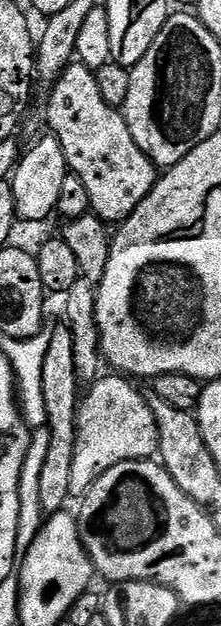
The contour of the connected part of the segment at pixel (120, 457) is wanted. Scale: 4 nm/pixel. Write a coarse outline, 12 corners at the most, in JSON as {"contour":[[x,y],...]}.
{"contour":[[120,375],[78,408],[70,493],[160,452],[143,392]]}

